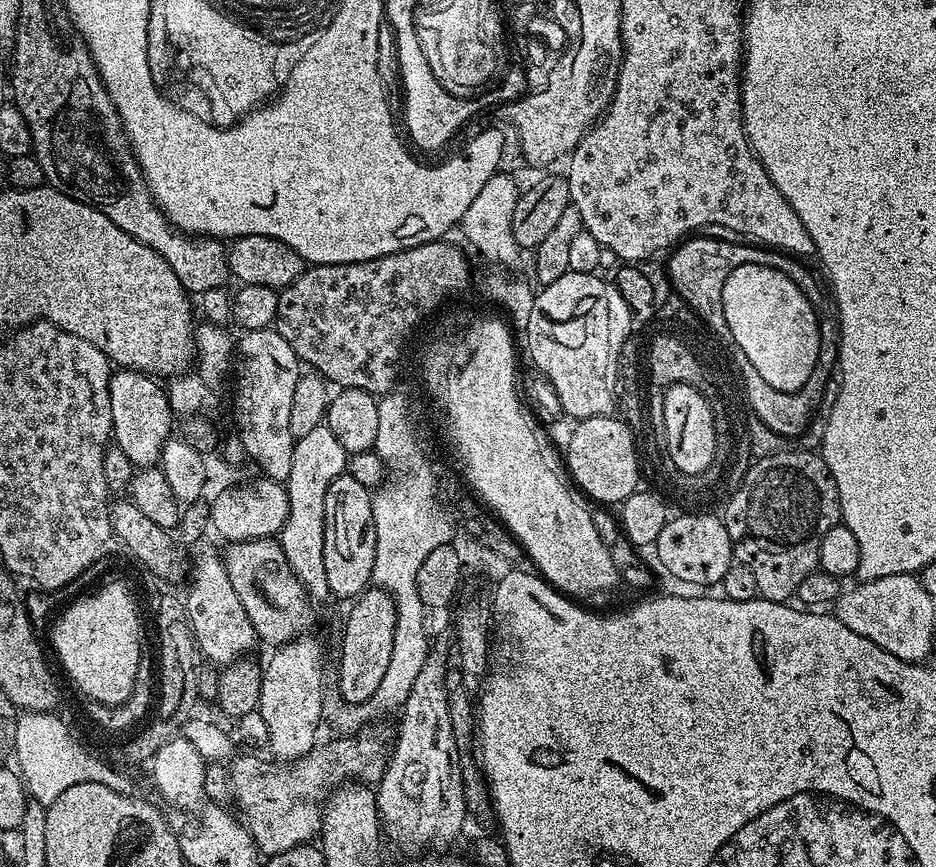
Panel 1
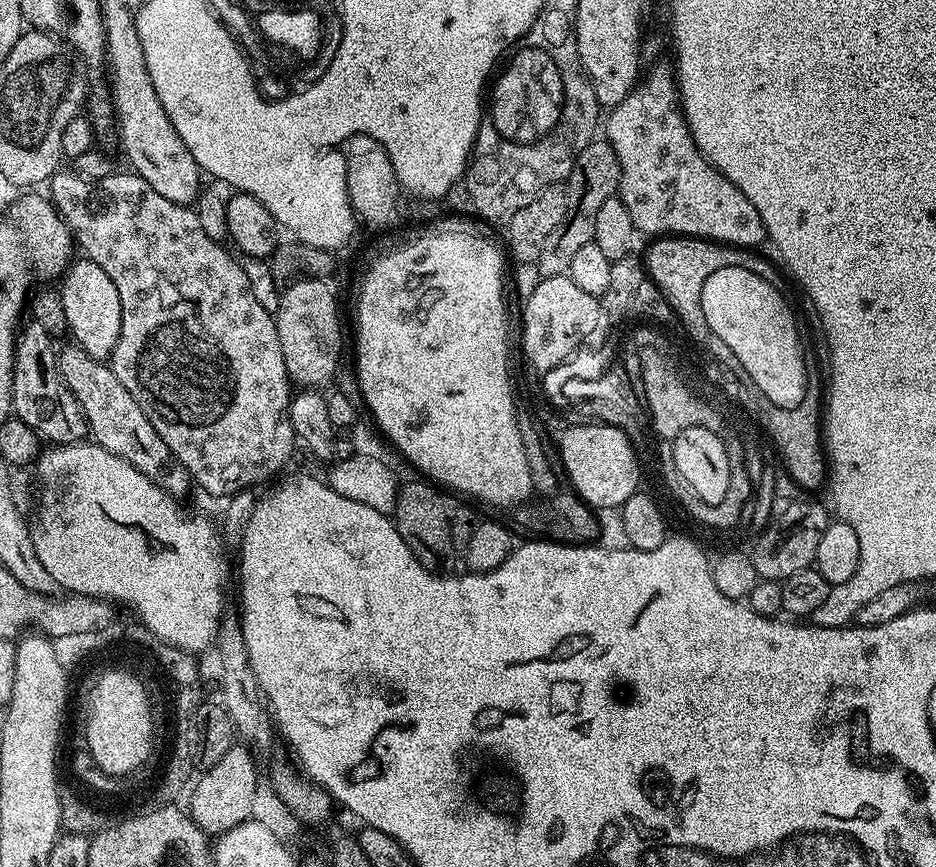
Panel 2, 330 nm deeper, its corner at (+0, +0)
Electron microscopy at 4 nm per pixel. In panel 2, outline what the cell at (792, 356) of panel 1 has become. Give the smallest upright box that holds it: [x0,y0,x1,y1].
[702,266,807,408]

